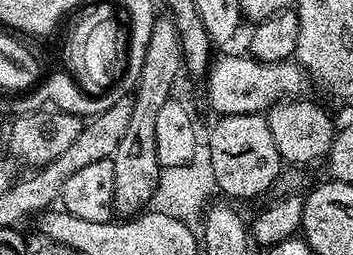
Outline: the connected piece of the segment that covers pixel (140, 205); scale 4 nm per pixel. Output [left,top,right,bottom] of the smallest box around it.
[111,17,184,216]

